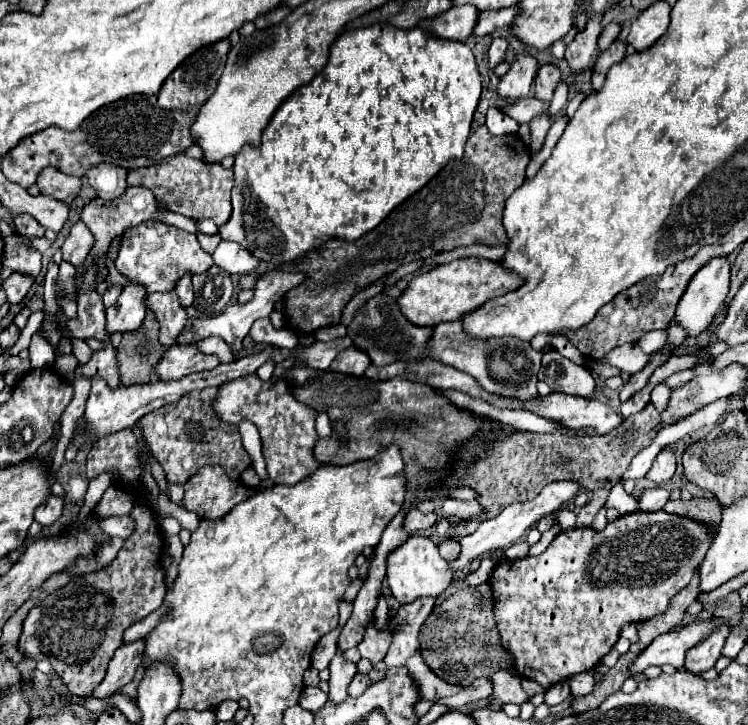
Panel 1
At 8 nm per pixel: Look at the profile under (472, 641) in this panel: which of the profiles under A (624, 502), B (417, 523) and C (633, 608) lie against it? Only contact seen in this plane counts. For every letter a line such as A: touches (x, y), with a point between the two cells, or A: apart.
A: apart
B: apart
C: touches (497, 627)

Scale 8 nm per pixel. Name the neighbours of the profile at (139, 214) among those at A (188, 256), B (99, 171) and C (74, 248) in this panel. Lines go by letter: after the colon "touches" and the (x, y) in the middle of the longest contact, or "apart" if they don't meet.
A: touches (163, 222)
B: touches (114, 198)
C: touches (93, 240)

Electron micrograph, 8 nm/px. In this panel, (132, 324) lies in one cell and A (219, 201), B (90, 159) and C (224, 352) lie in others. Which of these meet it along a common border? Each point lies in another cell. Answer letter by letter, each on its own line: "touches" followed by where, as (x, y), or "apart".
A: apart
B: apart
C: apart

